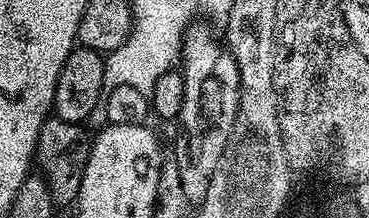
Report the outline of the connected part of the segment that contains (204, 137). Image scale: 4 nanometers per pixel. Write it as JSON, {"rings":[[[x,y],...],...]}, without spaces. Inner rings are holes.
{"rings":[[[195,22],[185,32],[183,45],[185,97],[179,117],[182,132],[177,140],[177,153],[175,153],[179,178],[183,178],[183,194],[187,194],[191,202],[204,200],[207,186],[211,186],[215,166],[219,166],[219,158],[223,158],[223,150],[235,126],[241,93],[241,86],[238,83],[239,66],[235,66],[235,58],[218,37],[218,41],[213,37],[214,29],[208,23],[205,23],[206,25],[200,23],[205,22]]]}

